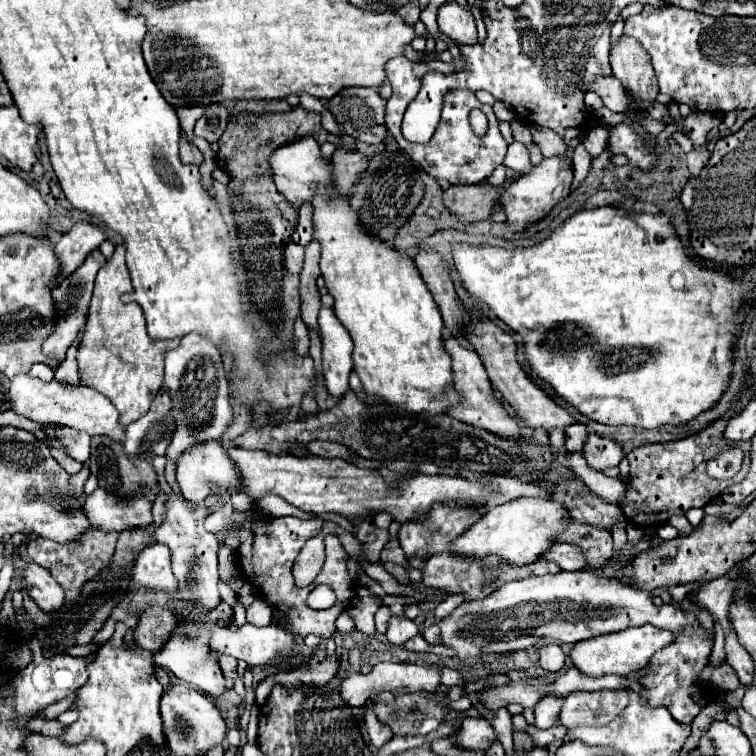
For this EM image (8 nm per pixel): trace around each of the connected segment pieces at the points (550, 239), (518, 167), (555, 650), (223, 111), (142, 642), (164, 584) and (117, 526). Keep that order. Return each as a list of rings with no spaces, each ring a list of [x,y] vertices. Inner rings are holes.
[[[598,207],[598,209],[582,209],[568,217],[564,223],[560,223],[546,239],[530,245],[530,247],[494,247],[494,245],[468,245],[468,243],[454,243],[452,245],[452,259],[454,267],[458,271],[462,287],[474,297],[476,301],[488,305],[494,315],[506,323],[512,331],[516,331],[524,339],[524,355],[526,361],[544,383],[548,383],[558,397],[562,397],[568,405],[576,407],[584,417],[604,423],[604,425],[638,425],[646,429],[660,427],[664,423],[670,425],[682,425],[690,419],[694,419],[700,411],[710,409],[730,381],[730,369],[732,369],[732,349],[736,345],[736,335],[740,333],[742,315],[738,315],[738,309],[746,299],[750,299],[750,293],[734,283],[728,275],[704,269],[696,265],[682,249],[680,239],[676,237],[674,227],[670,225],[670,219],[666,215],[654,217],[646,213],[628,215],[614,207]]]
[[[512,141],[508,145],[508,153],[506,153],[506,159],[504,159],[504,165],[514,169],[516,173],[524,175],[530,171],[530,157],[528,157],[528,149],[520,143],[520,141]]]
[[[542,645],[538,649],[538,655],[540,655],[542,669],[548,673],[558,673],[564,665],[564,653],[560,645]]]
[[[208,105],[206,113],[196,121],[194,135],[204,137],[208,143],[218,141],[228,125],[228,109],[224,105]]]
[[[152,605],[140,615],[138,627],[134,629],[134,639],[138,647],[156,653],[164,647],[164,643],[168,643],[176,629],[178,629],[176,615],[168,607]]]
[[[160,543],[144,547],[132,563],[132,579],[140,587],[162,591],[168,597],[174,597],[176,577],[170,569],[170,551]]]
[[[104,489],[92,491],[84,499],[84,515],[88,517],[92,529],[100,531],[122,531],[128,527],[150,525],[152,523],[152,503],[148,499],[128,499],[128,503],[120,503],[112,499]]]

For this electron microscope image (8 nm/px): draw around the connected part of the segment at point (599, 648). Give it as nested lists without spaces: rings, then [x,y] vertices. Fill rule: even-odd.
[[[650,623],[640,625],[640,627],[628,627],[624,631],[618,633],[608,633],[608,635],[598,635],[586,641],[580,641],[574,645],[570,657],[574,661],[574,665],[590,677],[602,677],[602,675],[628,675],[632,671],[638,671],[640,667],[648,665],[652,655],[664,647],[668,647],[670,643],[674,643],[676,637],[672,631],[666,629],[658,629]]]

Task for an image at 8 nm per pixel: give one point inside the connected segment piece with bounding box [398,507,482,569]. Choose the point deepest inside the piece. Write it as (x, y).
(418, 541)

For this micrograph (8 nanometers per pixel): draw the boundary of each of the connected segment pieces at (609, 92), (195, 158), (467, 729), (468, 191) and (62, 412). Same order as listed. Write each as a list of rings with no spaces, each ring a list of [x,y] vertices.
[[[596,77],[590,85],[588,91],[594,91],[600,95],[602,103],[614,111],[614,113],[624,113],[626,109],[632,109],[632,101],[628,99],[628,95],[624,95],[624,89],[620,87],[620,83],[616,83],[616,77]]]
[[[182,131],[182,137],[180,137],[180,157],[184,159],[184,163],[196,163],[196,165],[202,163],[202,153],[198,151],[196,145],[192,145],[188,141],[184,131]]]
[[[466,717],[458,735],[456,743],[460,749],[470,749],[470,751],[484,751],[488,749],[490,741],[496,739],[496,733],[492,725],[486,719],[470,719]]]
[[[490,183],[478,185],[452,185],[444,191],[446,207],[460,217],[464,223],[488,219],[496,201],[498,201],[500,187]]]
[[[18,373],[10,379],[8,391],[10,391],[12,411],[36,423],[66,425],[76,431],[86,431],[88,435],[108,435],[116,441],[124,441],[124,429],[118,423],[116,407],[112,407],[112,403],[104,395],[100,395],[98,391],[86,385],[66,385],[60,383],[58,379],[46,383],[38,377],[32,377],[30,373]]]

